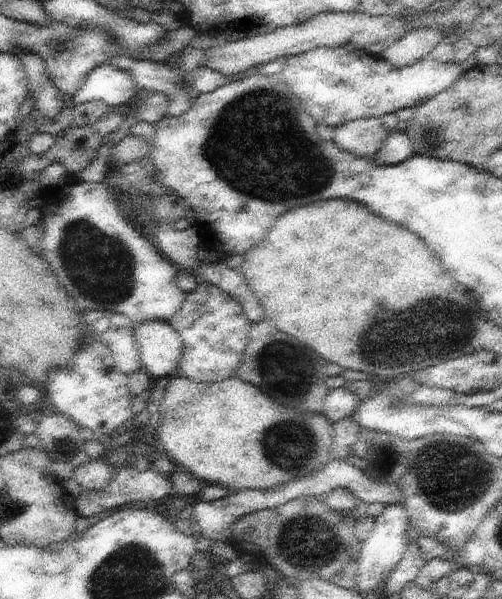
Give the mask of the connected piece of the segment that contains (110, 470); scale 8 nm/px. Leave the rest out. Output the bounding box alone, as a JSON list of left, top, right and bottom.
[72,457,118,491]

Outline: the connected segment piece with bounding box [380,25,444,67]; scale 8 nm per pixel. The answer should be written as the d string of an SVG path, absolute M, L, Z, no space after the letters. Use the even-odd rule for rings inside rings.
M429 25L415 27L380 56L393 66L412 65L418 60L429 58L432 50L441 44L443 39L444 36L439 27Z

